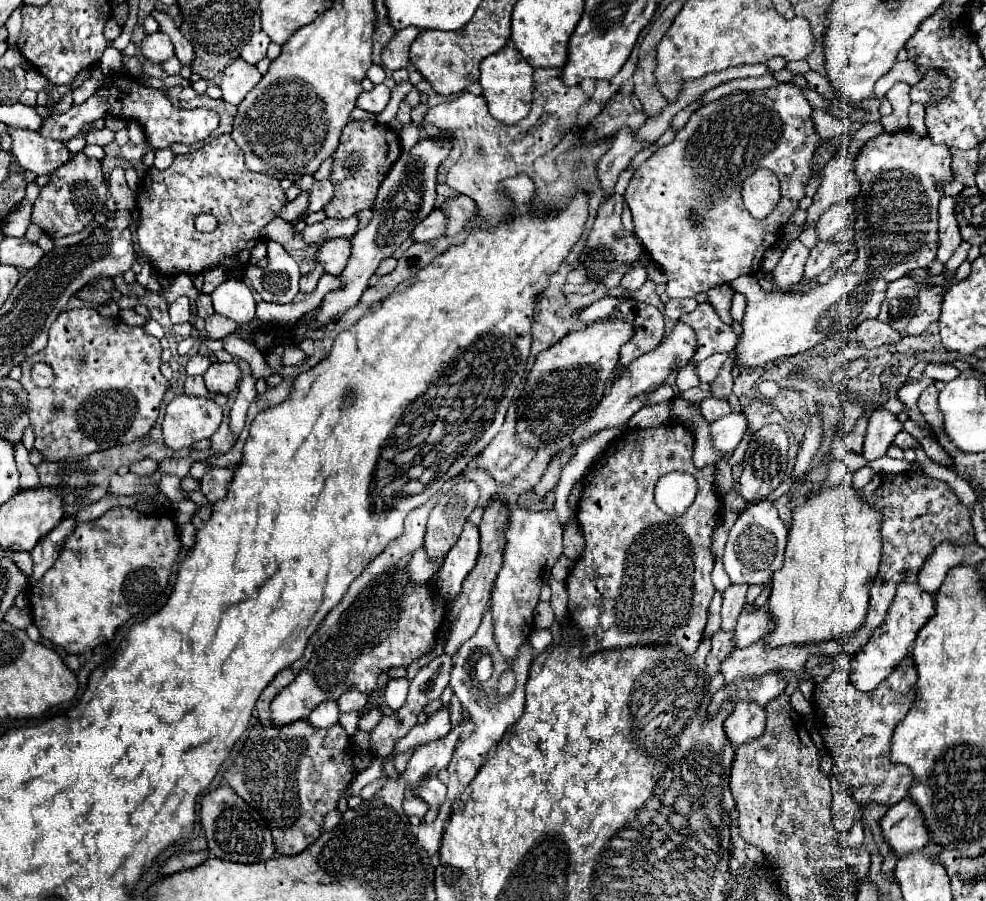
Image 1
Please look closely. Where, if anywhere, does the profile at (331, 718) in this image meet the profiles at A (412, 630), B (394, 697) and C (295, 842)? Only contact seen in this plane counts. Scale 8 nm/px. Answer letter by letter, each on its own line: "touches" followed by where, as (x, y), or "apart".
A: touches (319, 705)
B: apart
C: touches (319, 727)

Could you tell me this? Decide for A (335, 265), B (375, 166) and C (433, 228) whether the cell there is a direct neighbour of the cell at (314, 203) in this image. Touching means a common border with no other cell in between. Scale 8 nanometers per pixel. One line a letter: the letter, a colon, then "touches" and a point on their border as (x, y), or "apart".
A: apart
B: touches (332, 193)
C: apart

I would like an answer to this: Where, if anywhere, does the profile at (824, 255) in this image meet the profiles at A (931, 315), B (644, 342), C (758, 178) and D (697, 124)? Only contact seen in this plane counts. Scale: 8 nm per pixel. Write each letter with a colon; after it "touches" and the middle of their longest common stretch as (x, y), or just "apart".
A: apart
B: apart
C: apart
D: apart

